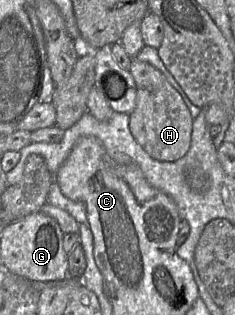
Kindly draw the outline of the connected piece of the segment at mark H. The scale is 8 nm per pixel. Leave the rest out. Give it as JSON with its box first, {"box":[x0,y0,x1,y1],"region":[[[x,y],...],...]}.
{"box":[129,58,193,162],"region":[[[132,58],[129,69],[136,83],[136,106],[129,115],[129,129],[135,141],[153,159],[174,162],[188,152],[193,118],[181,95],[166,77],[152,65]]]}

